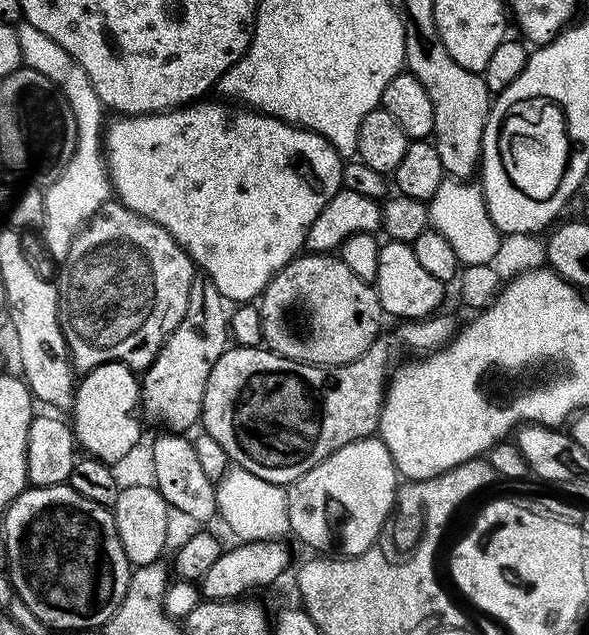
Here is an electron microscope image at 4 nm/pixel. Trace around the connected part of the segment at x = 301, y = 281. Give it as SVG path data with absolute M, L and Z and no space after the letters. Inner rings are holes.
M306 252L288 261L267 283L259 308L264 344L305 365L351 363L362 357L382 332L376 288L354 275L337 255Z

